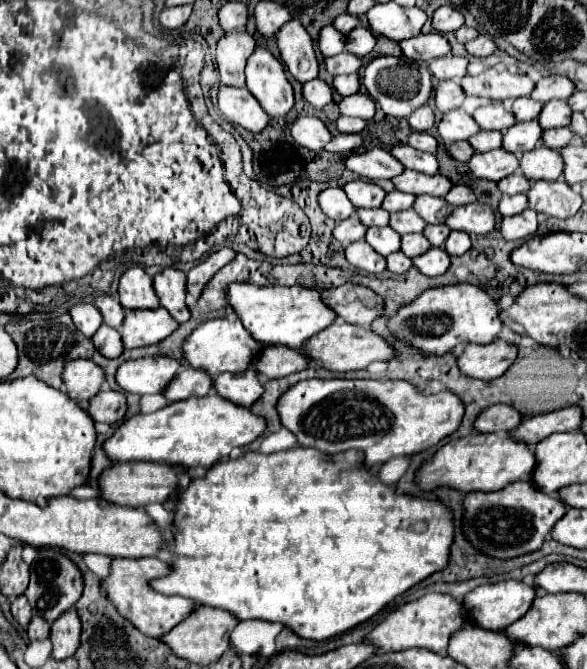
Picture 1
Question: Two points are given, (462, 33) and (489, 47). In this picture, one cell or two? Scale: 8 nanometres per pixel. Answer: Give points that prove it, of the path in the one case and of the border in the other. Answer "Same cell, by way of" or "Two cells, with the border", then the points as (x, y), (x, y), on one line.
Two cells, with the border (465, 45), (468, 42), (475, 40), (478, 36), (481, 36), (482, 34)

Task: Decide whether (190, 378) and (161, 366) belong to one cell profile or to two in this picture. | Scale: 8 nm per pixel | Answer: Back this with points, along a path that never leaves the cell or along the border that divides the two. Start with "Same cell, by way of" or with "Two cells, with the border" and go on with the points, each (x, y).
Two cells, with the border (163, 394), (164, 390), (168, 388), (168, 384), (176, 378), (182, 369)

